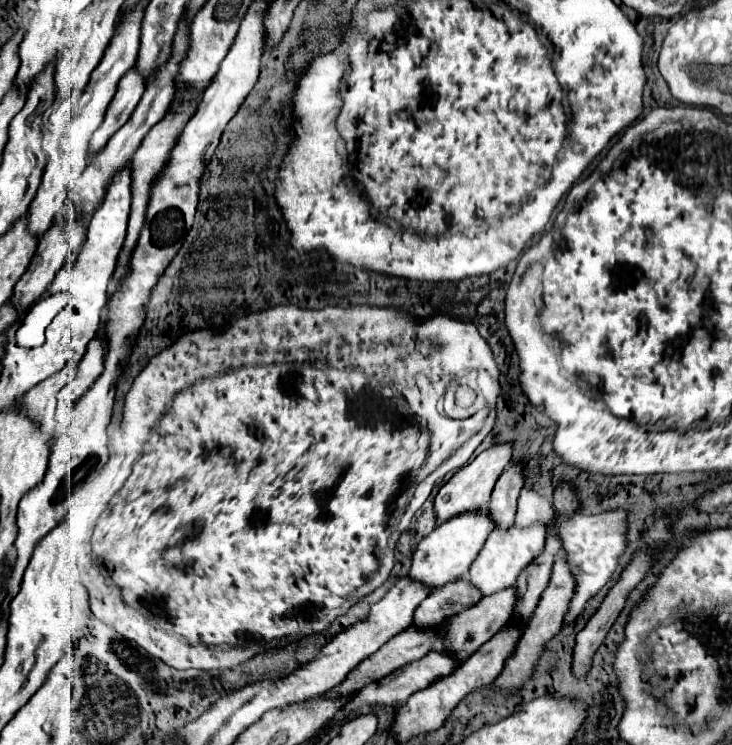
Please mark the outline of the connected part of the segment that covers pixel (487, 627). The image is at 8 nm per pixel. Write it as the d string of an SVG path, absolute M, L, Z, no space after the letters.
M515 588L481 598L481 602L477 602L475 606L453 616L453 622L449 622L449 638L445 638L443 646L449 646L449 650L457 650L457 654L461 654L461 662L467 660L493 634L497 634L497 630L501 630L501 626L507 624L507 620L511 618L511 612L513 612L513 604L515 604Z

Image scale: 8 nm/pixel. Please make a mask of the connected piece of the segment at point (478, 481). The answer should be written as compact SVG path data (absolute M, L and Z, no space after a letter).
M495 444L491 448L487 448L485 452L481 452L471 464L467 464L465 468L461 468L449 482L445 482L435 498L435 516L437 516L437 524L455 518L457 514L463 512L477 512L487 508L493 486L497 482L497 478L501 476L501 472L509 466L511 462L511 444Z

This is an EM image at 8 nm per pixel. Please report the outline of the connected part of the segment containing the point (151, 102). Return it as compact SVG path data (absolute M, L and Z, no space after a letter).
M185 14L181 16L181 22L177 26L177 34L173 40L173 58L169 58L169 62L165 62L165 66L161 66L161 70L157 70L157 74L153 78L149 78L147 86L145 86L145 94L141 98L141 102L137 104L135 112L131 114L129 122L125 122L125 126L121 126L121 130L117 130L117 134L113 134L113 138L107 142L105 150L101 150L101 154L97 154L93 158L93 162L87 166L87 170L83 172L83 176L79 178L79 182L71 188L71 198L77 210L85 212L87 218L93 214L93 210L99 206L99 202L103 200L105 194L105 186L109 182L109 178L123 166L127 166L137 150L137 146L141 144L141 140L145 138L145 134L165 116L165 112L169 110L171 102L173 102L173 94L177 90L177 66L181 66L181 58L189 52L189 30L191 30L191 22L185 18Z

